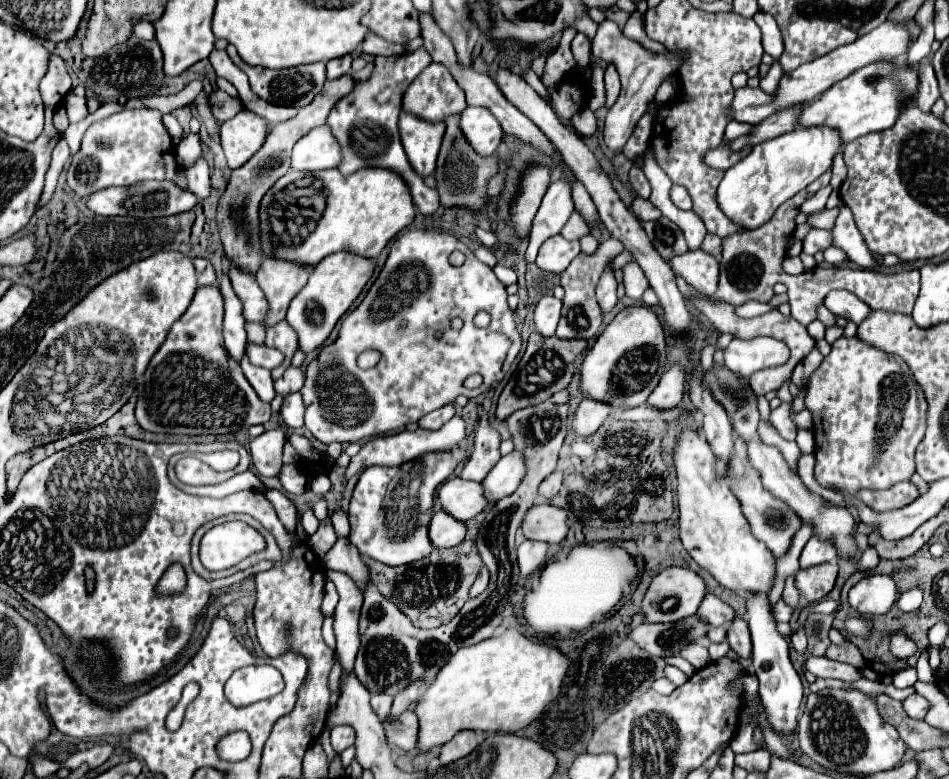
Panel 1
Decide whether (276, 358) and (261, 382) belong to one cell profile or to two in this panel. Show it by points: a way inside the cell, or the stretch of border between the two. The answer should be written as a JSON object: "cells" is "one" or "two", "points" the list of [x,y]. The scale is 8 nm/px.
{"cells":"two","points":[[245,355],[248,356],[248,360],[252,364],[255,364],[256,366],[261,366],[262,368],[267,368],[271,371]]}

